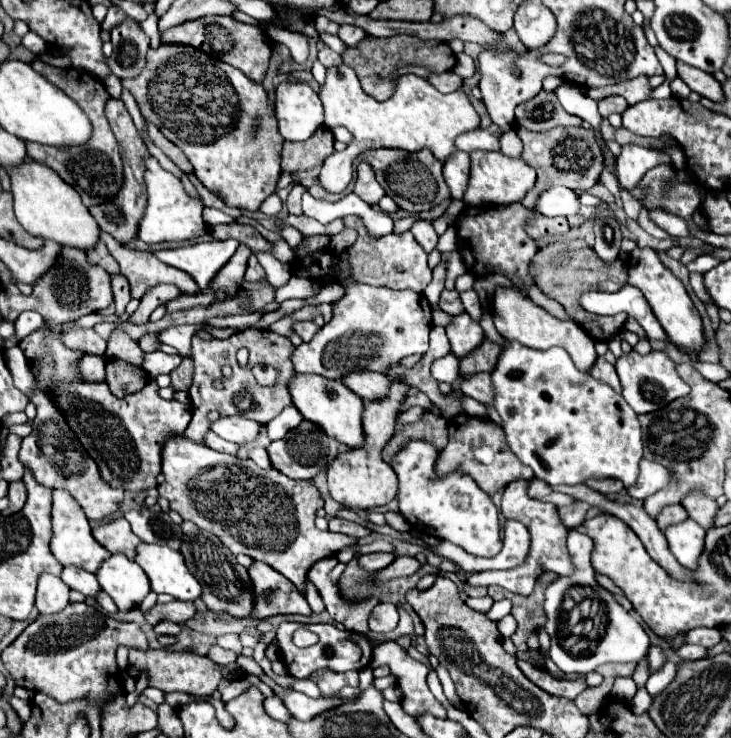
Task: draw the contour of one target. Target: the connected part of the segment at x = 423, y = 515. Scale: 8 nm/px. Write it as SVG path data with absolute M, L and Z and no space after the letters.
M408 441L390 461L398 475L398 507L406 521L414 527L426 529L438 539L448 539L470 555L494 557L500 543L498 511L490 497L466 473L436 475L436 459L440 451L428 441Z

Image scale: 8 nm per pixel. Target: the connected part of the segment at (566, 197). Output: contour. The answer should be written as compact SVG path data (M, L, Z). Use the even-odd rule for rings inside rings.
M552 187L538 197L534 209L546 217L572 217L578 211L578 207L580 203L574 191L566 187Z

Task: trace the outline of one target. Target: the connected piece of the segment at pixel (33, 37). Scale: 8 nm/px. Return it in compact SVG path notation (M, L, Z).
M28 31L28 33L24 35L22 43L24 43L32 53L36 53L36 55L48 51L48 44L40 37L40 35L36 35L36 33L32 33L32 31Z

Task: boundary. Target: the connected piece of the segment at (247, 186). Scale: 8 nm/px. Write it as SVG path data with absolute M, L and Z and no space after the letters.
M162 43L158 49L148 49L146 67L142 69L142 73L134 79L124 79L122 85L136 97L144 119L154 123L168 141L182 149L182 153L194 165L194 173L202 181L202 185L210 191L220 193L226 205L246 211L258 211L260 203L276 191L284 139L278 137L274 111L260 83L250 81L236 67L218 61L218 57L210 57L200 49L194 49L190 45Z

